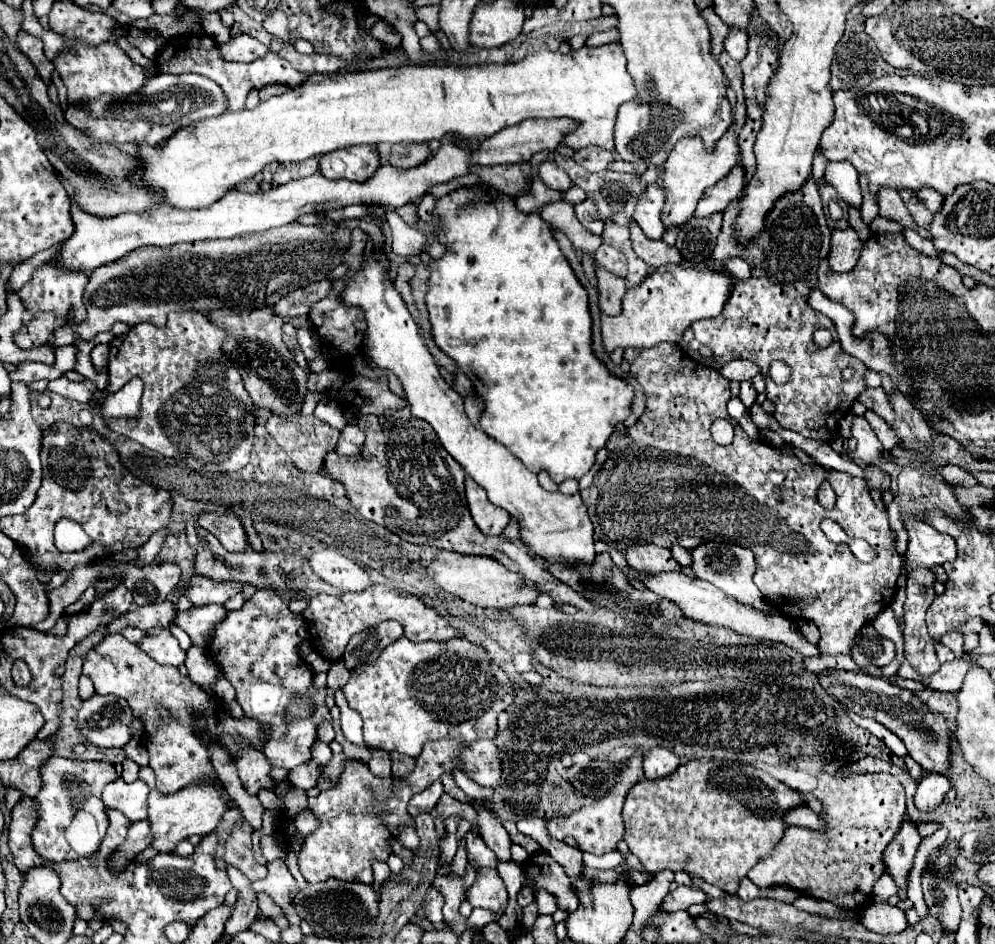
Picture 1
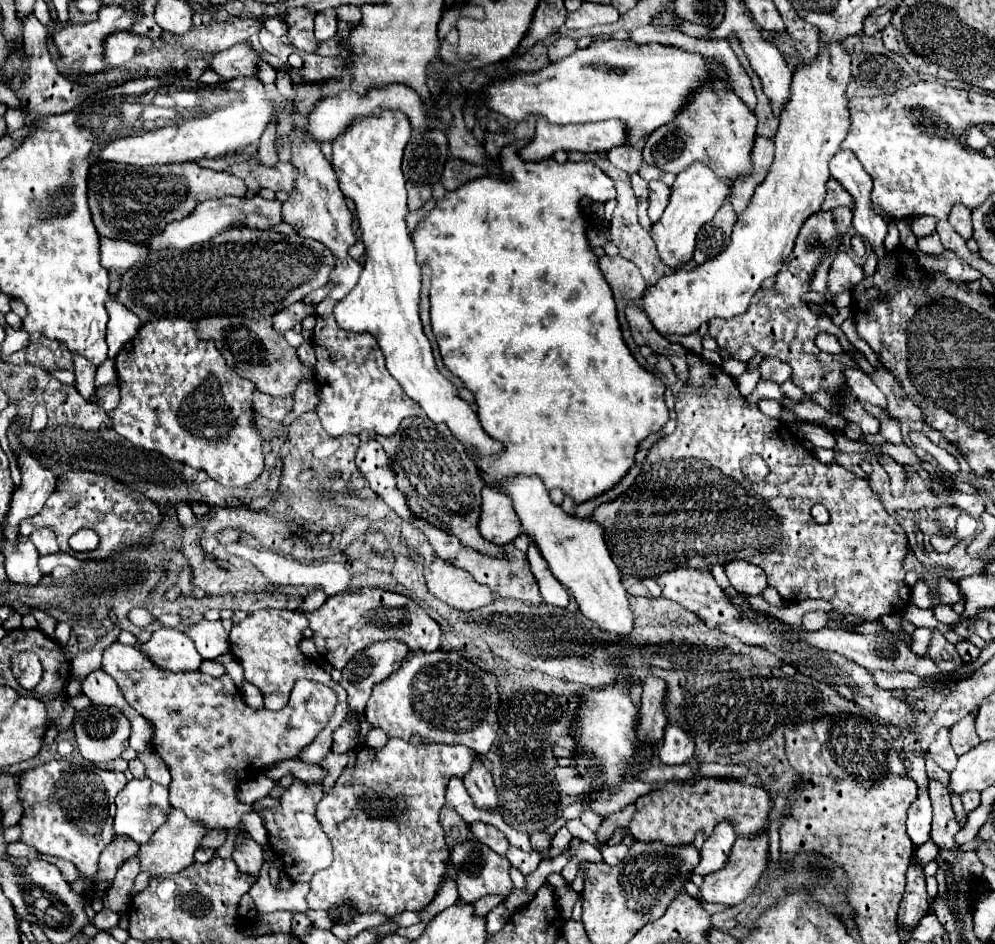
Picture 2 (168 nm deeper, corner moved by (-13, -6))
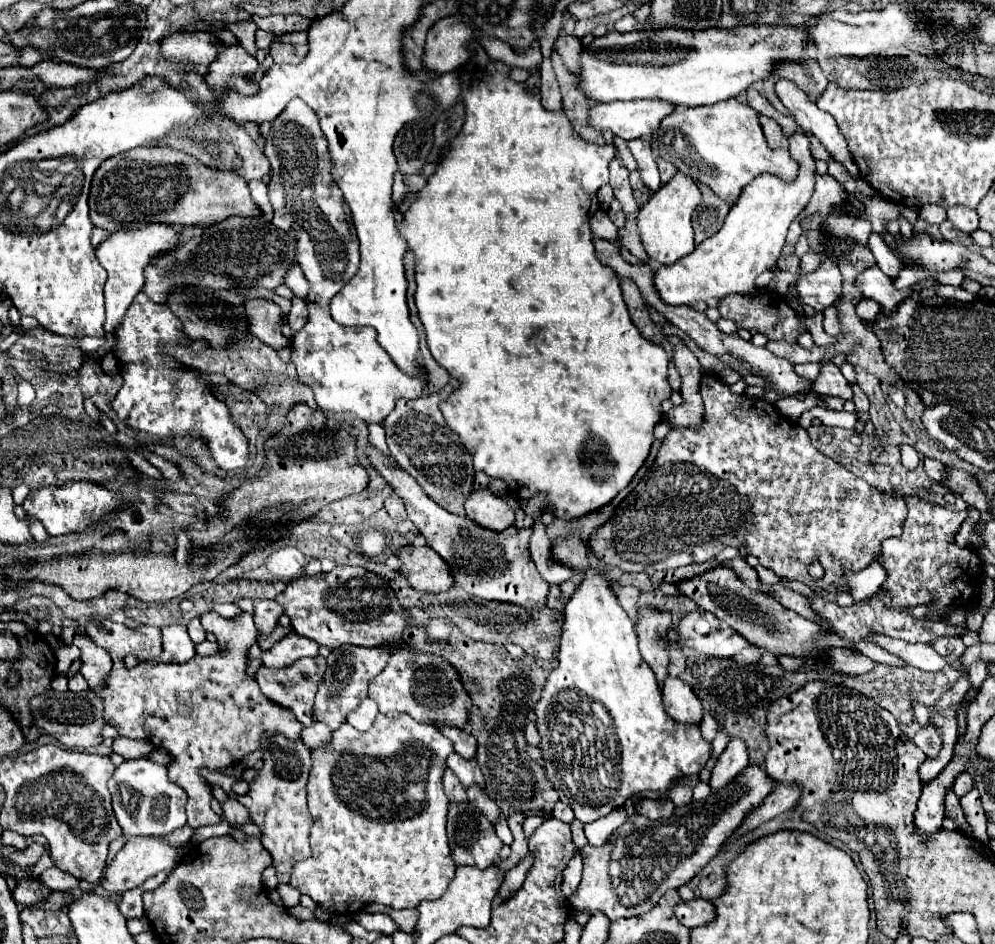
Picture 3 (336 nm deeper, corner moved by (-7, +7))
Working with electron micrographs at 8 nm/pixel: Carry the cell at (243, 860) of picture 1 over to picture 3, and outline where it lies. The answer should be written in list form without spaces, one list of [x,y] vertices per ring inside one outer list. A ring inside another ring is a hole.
[[[208,611],[201,616],[202,626],[206,632],[213,633],[217,643],[222,647],[222,655],[214,657],[194,657],[192,661],[178,665],[178,663],[164,663],[160,659],[162,655],[162,637],[158,627],[142,625],[136,629],[128,629],[122,623],[116,623],[106,617],[94,617],[86,623],[86,631],[90,639],[96,645],[102,645],[112,661],[114,667],[110,671],[108,689],[104,689],[104,713],[110,725],[114,725],[124,737],[130,739],[146,739],[156,749],[162,749],[170,755],[168,775],[170,781],[182,787],[188,795],[186,801],[186,813],[188,813],[188,825],[190,827],[204,827],[204,825],[216,825],[216,813],[212,811],[212,785],[200,775],[200,769],[206,767],[208,771],[226,769],[230,765],[240,763],[248,753],[260,749],[260,737],[276,737],[284,735],[290,741],[298,741],[302,733],[302,723],[294,717],[294,713],[282,709],[280,705],[274,705],[268,701],[260,689],[256,679],[246,677],[246,649],[256,643],[256,625],[252,621],[250,613],[242,613],[238,619],[224,619],[216,612]],[[128,657],[134,657],[134,665],[128,665]]]

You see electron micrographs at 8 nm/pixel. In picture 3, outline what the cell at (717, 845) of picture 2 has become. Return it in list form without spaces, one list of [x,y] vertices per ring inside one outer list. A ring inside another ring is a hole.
[[[732,739],[712,769],[710,777],[712,791],[716,793],[724,789],[730,781],[734,781],[734,777],[738,777],[738,773],[742,773],[744,767],[748,767],[746,743],[742,739]]]

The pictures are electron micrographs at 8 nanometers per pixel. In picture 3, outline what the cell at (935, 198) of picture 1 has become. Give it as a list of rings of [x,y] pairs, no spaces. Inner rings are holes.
[[[952,205],[948,209],[948,219],[952,225],[964,233],[972,233],[978,229],[978,215],[974,209],[966,209],[964,205]]]

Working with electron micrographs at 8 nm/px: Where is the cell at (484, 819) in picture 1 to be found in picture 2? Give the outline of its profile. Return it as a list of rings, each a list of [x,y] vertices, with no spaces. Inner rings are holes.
[[[476,754],[470,772],[464,776],[464,784],[466,784],[468,794],[472,794],[474,802],[476,802],[480,808],[498,810],[498,806],[496,806],[498,796],[496,796],[494,780],[492,780],[492,774],[490,774],[490,770],[486,768],[484,758],[482,758],[480,754]]]

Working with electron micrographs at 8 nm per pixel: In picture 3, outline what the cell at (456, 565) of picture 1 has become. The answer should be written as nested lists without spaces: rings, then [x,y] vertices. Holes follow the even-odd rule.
[[[428,545],[402,547],[398,551],[398,557],[402,561],[402,573],[408,577],[408,583],[412,587],[416,587],[418,591],[444,593],[444,591],[450,591],[454,587],[454,575],[450,573],[450,565],[446,565],[446,561],[442,561],[442,557],[438,557],[438,553],[434,553],[434,549],[430,549]]]

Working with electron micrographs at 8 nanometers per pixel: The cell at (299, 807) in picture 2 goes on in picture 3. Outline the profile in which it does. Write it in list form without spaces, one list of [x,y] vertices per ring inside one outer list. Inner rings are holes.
[[[282,735],[270,739],[262,745],[264,753],[264,769],[256,775],[250,791],[238,801],[250,811],[252,823],[256,823],[262,831],[262,843],[274,859],[274,867],[278,869],[278,881],[288,883],[292,867],[308,859],[312,853],[310,847],[310,827],[312,817],[306,805],[306,783],[312,769],[310,749],[302,741],[288,741]]]

